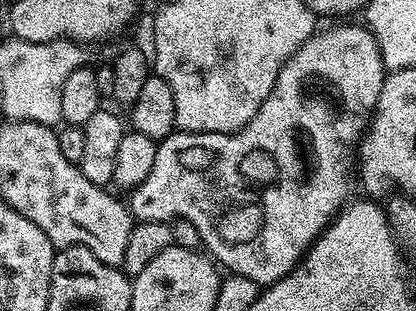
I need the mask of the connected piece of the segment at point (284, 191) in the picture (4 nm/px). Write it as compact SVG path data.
M337 22L334 23L337 24L334 28L323 29L324 27L322 27L320 30L314 31L309 40L303 42L303 46L299 46L299 50L295 50L295 54L291 54L291 58L283 66L283 70L279 70L279 78L275 78L275 86L271 90L271 94L267 94L263 106L259 106L255 118L251 118L251 122L247 122L247 126L243 126L239 131L183 132L175 130L167 139L160 141L155 154L155 166L151 166L151 174L147 174L147 178L143 178L139 187L128 193L127 207L134 217L138 221L163 220L172 222L179 219L191 222L191 226L195 226L195 230L199 230L204 251L222 269L229 268L225 270L234 276L251 278L251 282L255 282L259 286L268 286L275 283L276 280L283 279L295 265L301 262L302 256L309 251L313 241L332 224L334 218L345 207L347 203L345 195L349 192L349 171L352 168L354 171L355 161L359 156L361 138L364 136L373 110L379 102L379 90L383 90L383 82L387 75L387 69L381 60L375 38L368 28L361 22L349 23L353 22Z

